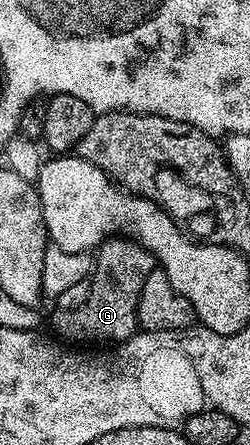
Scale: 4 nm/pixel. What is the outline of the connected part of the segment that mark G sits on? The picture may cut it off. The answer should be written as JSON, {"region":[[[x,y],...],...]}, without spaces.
{"region":[[[126,235],[108,237],[94,250],[85,303],[81,307],[54,310],[51,317],[54,336],[64,337],[59,338],[64,342],[76,341],[79,347],[115,347],[121,341],[128,341],[139,329],[141,287],[145,287],[145,279],[156,268],[154,256],[139,242]]]}

